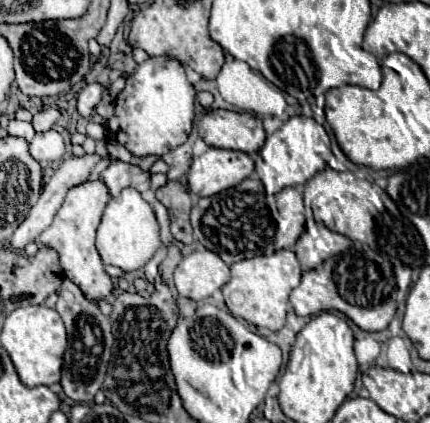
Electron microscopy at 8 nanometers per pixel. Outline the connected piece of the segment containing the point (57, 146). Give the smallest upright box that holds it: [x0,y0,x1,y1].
[29,129,65,163]

